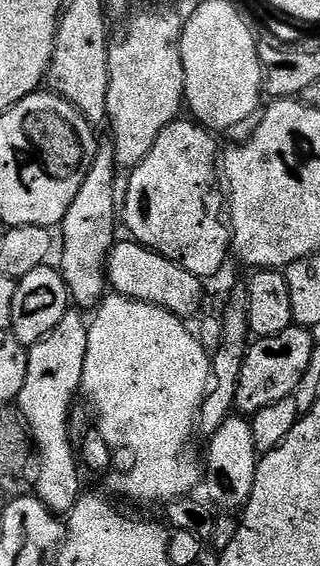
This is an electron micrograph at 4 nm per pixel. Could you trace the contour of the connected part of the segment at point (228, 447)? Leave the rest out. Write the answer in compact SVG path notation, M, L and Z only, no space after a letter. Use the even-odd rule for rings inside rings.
M239 414L228 416L227 420L221 422L221 426L210 436L208 444L211 445L207 448L205 475L201 480L202 487L204 489L207 487L206 499L216 509L223 508L219 510L242 509L253 490L253 478L260 457L260 453L255 451L251 420Z

